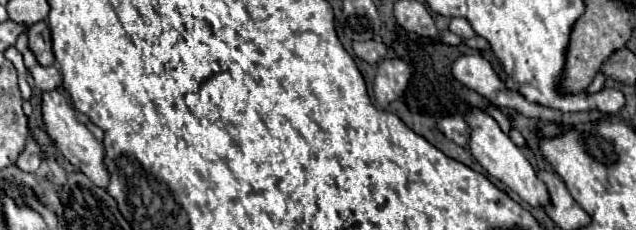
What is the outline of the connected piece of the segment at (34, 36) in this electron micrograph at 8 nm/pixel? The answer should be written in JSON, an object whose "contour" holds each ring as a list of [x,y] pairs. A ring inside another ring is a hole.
{"contour":[[[39,21],[29,29],[29,49],[35,53],[35,57],[41,65],[55,63],[55,57],[51,51],[51,33],[49,33],[49,27],[45,21]]]}

